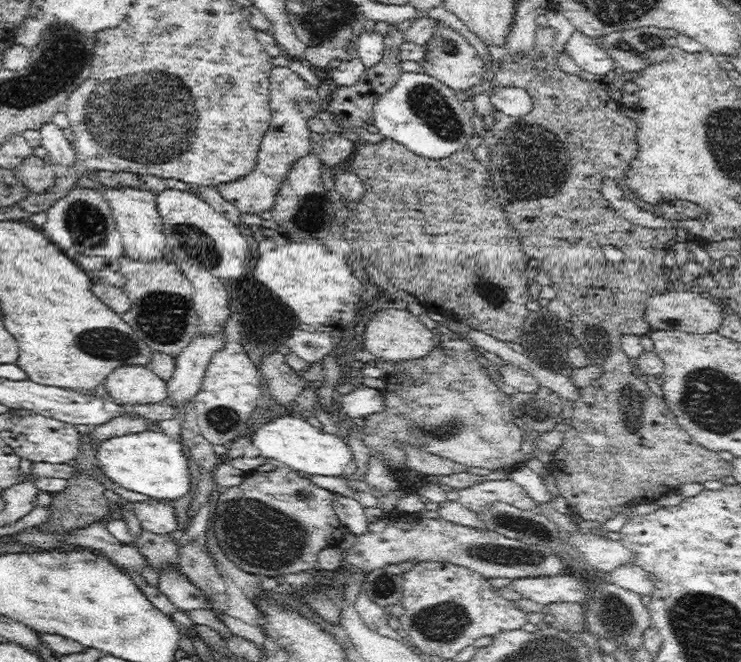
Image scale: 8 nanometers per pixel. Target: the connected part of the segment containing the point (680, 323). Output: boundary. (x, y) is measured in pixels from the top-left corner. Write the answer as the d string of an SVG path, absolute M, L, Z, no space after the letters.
M671 291L651 295L646 302L644 319L653 331L671 331L679 328L686 333L709 334L717 332L722 324L723 306L692 292Z

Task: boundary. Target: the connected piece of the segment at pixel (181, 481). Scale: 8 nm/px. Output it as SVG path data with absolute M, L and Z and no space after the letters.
M146 430L138 434L108 438L96 447L96 460L98 467L111 482L144 496L174 501L180 497L184 498L190 492L189 460L180 443L167 436L164 431Z

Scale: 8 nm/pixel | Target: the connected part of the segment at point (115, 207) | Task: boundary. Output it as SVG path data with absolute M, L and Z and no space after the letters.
M108 188L101 192L111 207L118 233L121 235L123 256L142 263L152 263L165 258L167 239L163 221L157 210L157 194L147 188Z

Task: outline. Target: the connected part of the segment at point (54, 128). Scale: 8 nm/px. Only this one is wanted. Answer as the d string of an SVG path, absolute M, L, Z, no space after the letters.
M52 121L46 122L39 131L41 146L46 148L49 162L70 167L76 162L77 156L73 143L64 137L63 130L58 125Z

